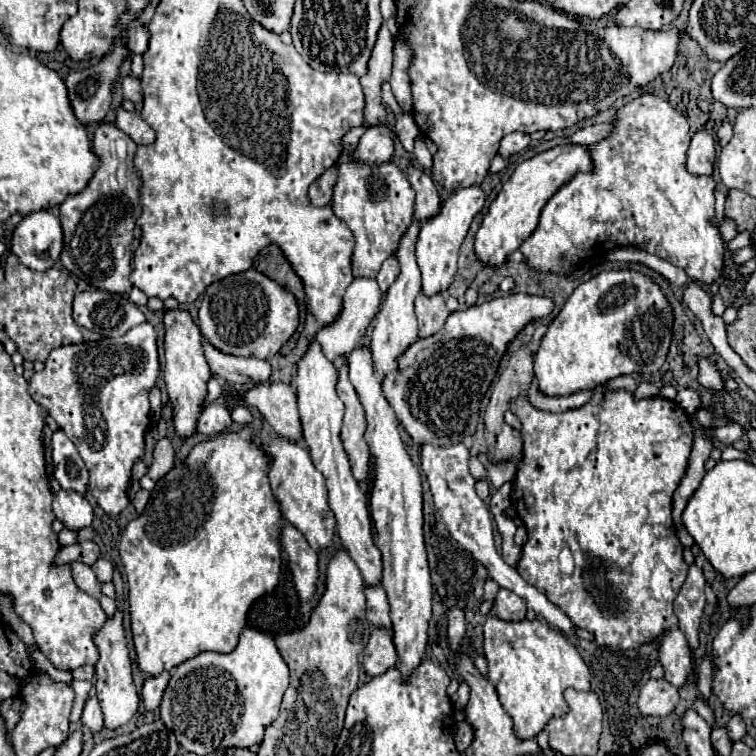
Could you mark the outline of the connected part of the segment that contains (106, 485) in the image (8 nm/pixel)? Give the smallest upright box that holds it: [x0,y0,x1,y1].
[30,322,159,514]

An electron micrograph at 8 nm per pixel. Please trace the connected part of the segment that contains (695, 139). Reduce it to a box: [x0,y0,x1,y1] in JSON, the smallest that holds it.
[688,130,716,176]

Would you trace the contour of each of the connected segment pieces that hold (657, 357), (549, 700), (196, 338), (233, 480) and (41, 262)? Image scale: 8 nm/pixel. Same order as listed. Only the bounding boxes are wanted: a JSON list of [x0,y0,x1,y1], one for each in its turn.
[[534,270,674,396],[484,616,590,738],[164,308,212,440],[120,426,282,678],[10,212,64,270]]

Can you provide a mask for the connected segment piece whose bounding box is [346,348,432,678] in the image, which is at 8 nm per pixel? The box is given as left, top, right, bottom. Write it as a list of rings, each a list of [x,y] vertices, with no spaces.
[[[356,348],[346,356],[350,382],[366,410],[366,442],[374,460],[374,478],[370,490],[370,514],[376,530],[376,548],[382,554],[382,584],[390,602],[394,646],[398,650],[398,668],[406,678],[424,658],[428,644],[428,622],[432,618],[432,582],[422,534],[422,478],[418,466],[410,460],[398,432],[394,410],[386,402],[380,380],[374,376],[368,348]]]

